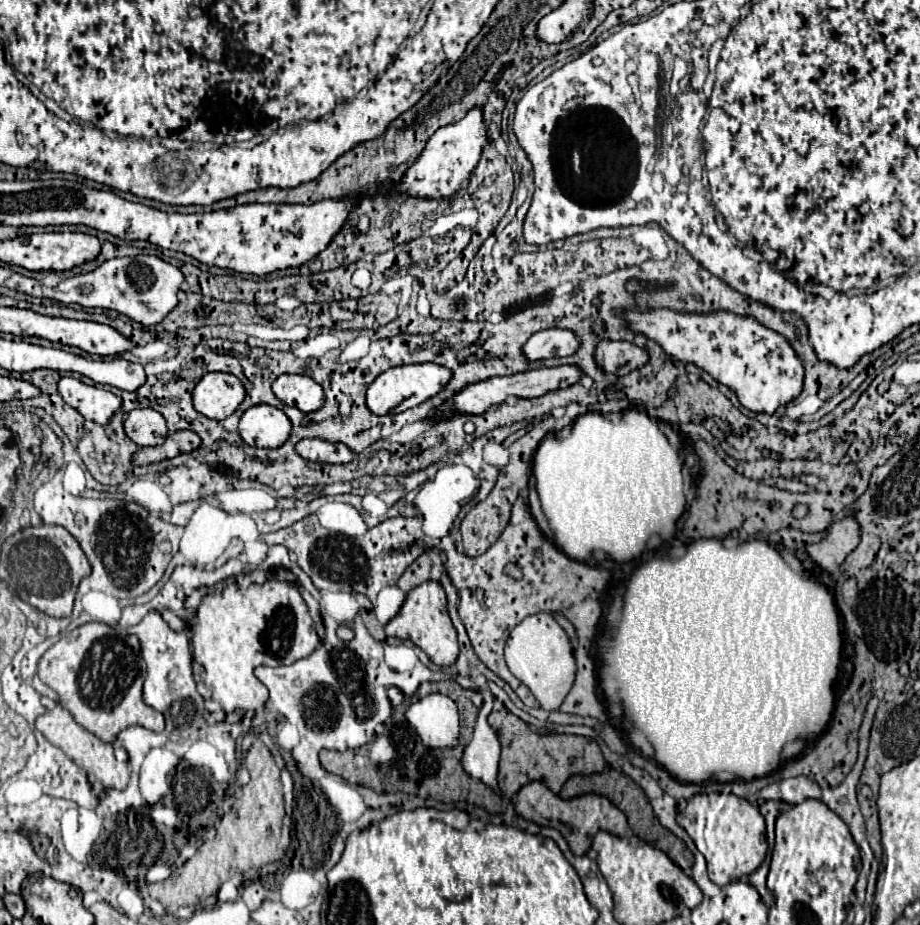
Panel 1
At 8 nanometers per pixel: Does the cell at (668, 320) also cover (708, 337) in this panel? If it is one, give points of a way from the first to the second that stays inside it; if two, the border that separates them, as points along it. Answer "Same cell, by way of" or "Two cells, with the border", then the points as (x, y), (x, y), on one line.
Same cell, by way of (681, 319), (691, 329), (705, 337)

